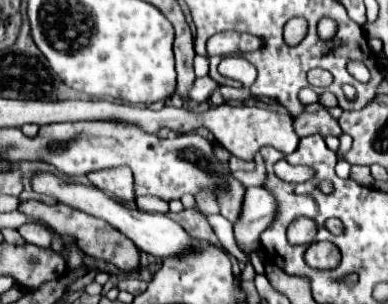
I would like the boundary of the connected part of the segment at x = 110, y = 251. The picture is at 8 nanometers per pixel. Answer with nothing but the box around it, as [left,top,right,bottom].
[19,200,139,270]

